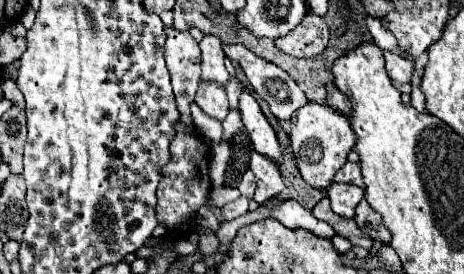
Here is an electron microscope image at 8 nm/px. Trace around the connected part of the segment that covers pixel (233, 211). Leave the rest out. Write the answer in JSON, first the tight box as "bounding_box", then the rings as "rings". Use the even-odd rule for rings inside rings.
{"bounding_box":[222,196,248,220],"rings":[[[240,196],[240,198],[234,200],[234,202],[228,202],[228,204],[222,208],[222,214],[224,214],[226,220],[234,220],[234,218],[246,214],[246,212],[248,212],[248,198],[244,198],[244,196]]]}

